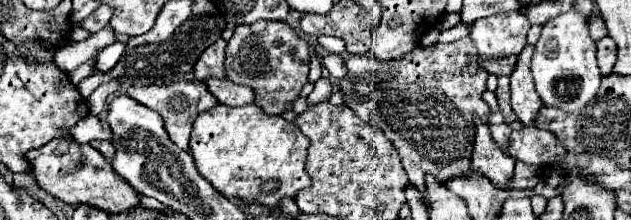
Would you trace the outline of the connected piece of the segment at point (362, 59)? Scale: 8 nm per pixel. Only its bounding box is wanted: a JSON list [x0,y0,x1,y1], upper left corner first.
[338,37,490,189]

